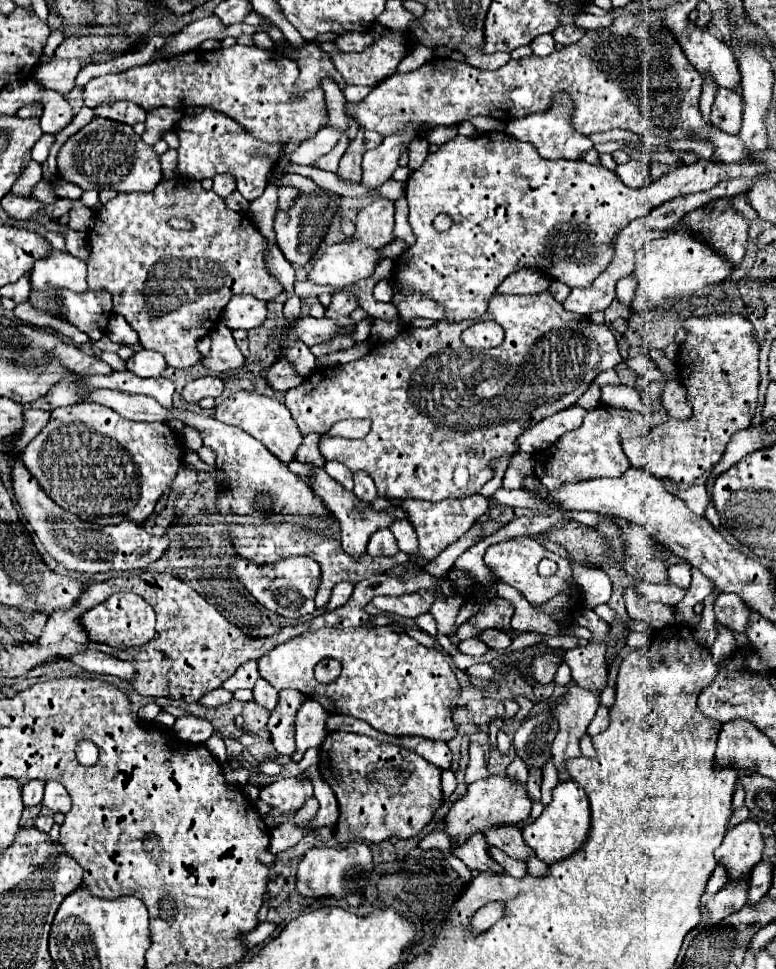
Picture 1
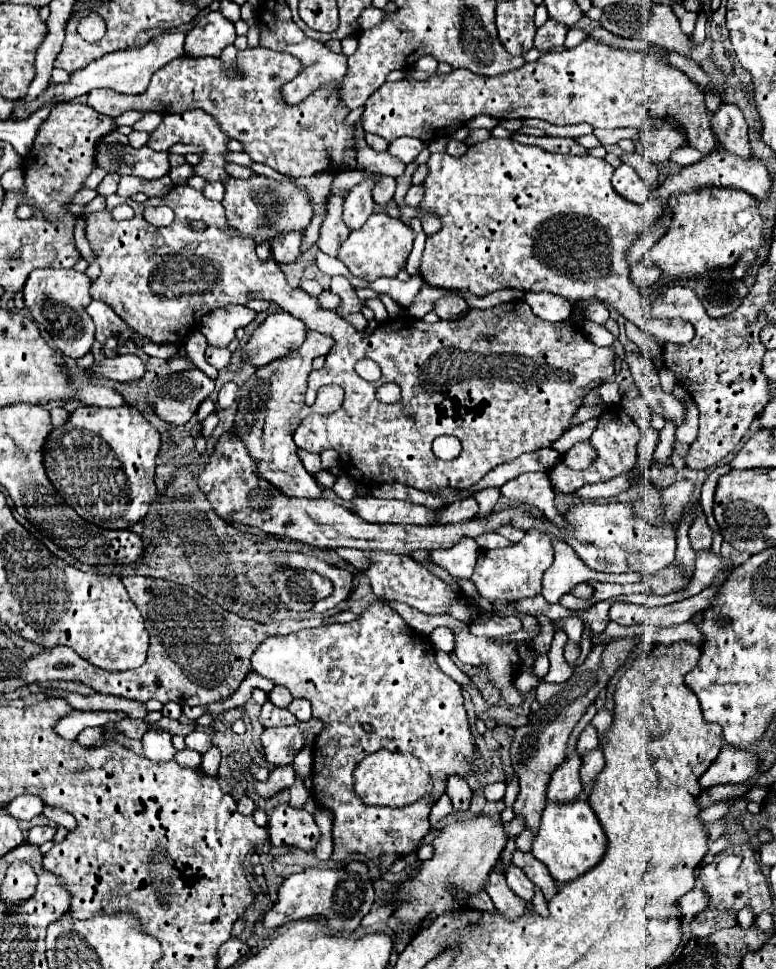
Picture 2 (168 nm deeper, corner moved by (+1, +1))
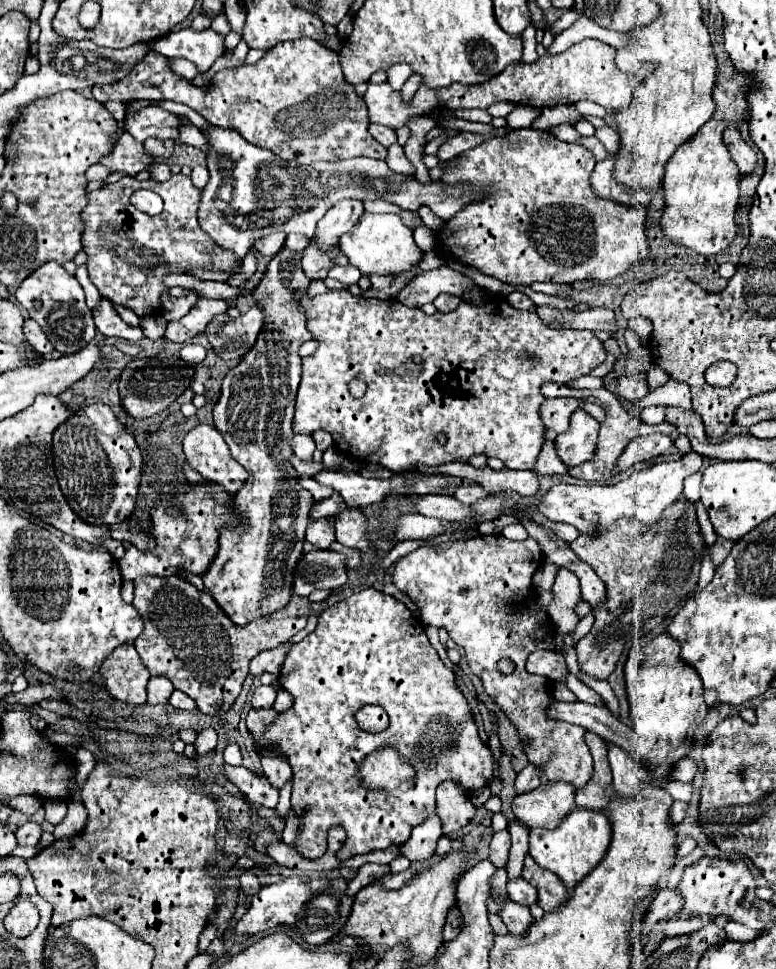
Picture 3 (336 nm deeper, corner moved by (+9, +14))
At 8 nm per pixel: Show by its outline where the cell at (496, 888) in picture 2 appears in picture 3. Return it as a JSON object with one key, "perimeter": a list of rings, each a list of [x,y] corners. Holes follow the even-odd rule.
{"perimeter":[[[494,892],[494,898],[496,898],[498,906],[500,906],[500,918],[506,924],[506,928],[512,934],[520,936],[532,924],[532,920],[534,920],[530,916],[528,906],[522,906],[518,902],[512,902],[508,896],[500,896],[498,892]]]}

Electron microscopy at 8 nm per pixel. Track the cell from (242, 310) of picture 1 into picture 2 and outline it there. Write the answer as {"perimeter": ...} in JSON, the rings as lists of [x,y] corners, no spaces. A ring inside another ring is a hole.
{"perimeter":[[[226,305],[202,317],[200,333],[206,337],[208,345],[226,347],[234,339],[234,331],[246,327],[254,317],[256,313],[244,305]]]}

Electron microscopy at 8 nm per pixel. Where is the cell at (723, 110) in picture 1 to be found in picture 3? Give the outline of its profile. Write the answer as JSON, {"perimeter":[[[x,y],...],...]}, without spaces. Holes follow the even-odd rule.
{"perimeter":[[[726,124],[726,130],[724,130],[724,144],[728,146],[734,162],[738,164],[742,176],[750,174],[756,166],[756,154],[752,150],[750,144],[746,144],[746,140],[740,136],[740,130],[738,126],[734,124]]]}

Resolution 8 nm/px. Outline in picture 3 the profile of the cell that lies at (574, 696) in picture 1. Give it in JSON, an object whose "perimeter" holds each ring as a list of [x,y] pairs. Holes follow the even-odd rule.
{"perimeter":[[[546,782],[512,802],[514,816],[528,828],[556,828],[574,806],[574,786],[568,782]]]}

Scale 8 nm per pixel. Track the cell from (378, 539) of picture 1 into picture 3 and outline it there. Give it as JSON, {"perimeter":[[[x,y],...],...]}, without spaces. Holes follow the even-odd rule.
{"perimeter":[[[476,536],[464,542],[446,544],[440,552],[422,546],[410,552],[408,556],[402,556],[394,564],[392,582],[416,604],[420,612],[420,620],[426,626],[444,626],[450,638],[454,640],[454,644],[464,650],[468,666],[482,680],[486,694],[498,704],[500,710],[504,710],[510,716],[520,736],[526,740],[528,760],[540,768],[542,782],[566,780],[572,782],[574,788],[582,788],[592,776],[592,756],[584,742],[586,728],[570,722],[550,720],[550,717],[544,714],[544,708],[548,708],[556,699],[553,697],[552,690],[548,691],[547,678],[528,674],[524,668],[526,658],[534,650],[540,648],[554,650],[554,630],[538,624],[538,618],[544,616],[544,609],[538,606],[538,594],[532,588],[532,576],[540,568],[542,560],[544,556],[540,550],[540,542],[534,540],[532,536],[520,542],[508,540],[504,536]],[[504,658],[510,658],[516,664],[516,670],[512,674],[502,674],[496,668],[496,664]]]}

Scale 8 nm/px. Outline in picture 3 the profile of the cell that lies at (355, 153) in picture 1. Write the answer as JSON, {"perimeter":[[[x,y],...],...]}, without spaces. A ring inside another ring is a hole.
{"perimeter":[[[310,242],[310,246],[302,252],[302,268],[310,280],[324,280],[328,270],[336,264],[334,258],[340,254],[338,246],[332,246],[330,250],[324,250],[318,246],[318,242]]]}

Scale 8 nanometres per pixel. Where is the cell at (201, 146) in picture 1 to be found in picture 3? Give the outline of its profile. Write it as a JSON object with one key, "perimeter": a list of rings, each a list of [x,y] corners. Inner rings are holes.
{"perimeter":[[[146,106],[126,118],[126,130],[138,140],[144,142],[148,138],[158,140],[174,140],[180,134],[180,126],[186,122],[184,116],[166,112],[158,106]]]}

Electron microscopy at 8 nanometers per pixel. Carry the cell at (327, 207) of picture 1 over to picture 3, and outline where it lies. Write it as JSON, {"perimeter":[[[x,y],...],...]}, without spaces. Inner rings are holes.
{"perimeter":[[[268,234],[268,236],[260,238],[260,240],[254,244],[254,250],[258,250],[258,252],[264,254],[264,256],[276,256],[276,254],[282,250],[284,240],[286,240],[284,234],[280,234],[280,236]]]}

